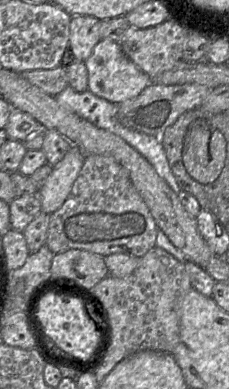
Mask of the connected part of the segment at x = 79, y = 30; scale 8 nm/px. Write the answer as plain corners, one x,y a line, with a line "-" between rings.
71,16
69,27
69,48
74,61
85,62
96,44
101,40
102,21
90,16

